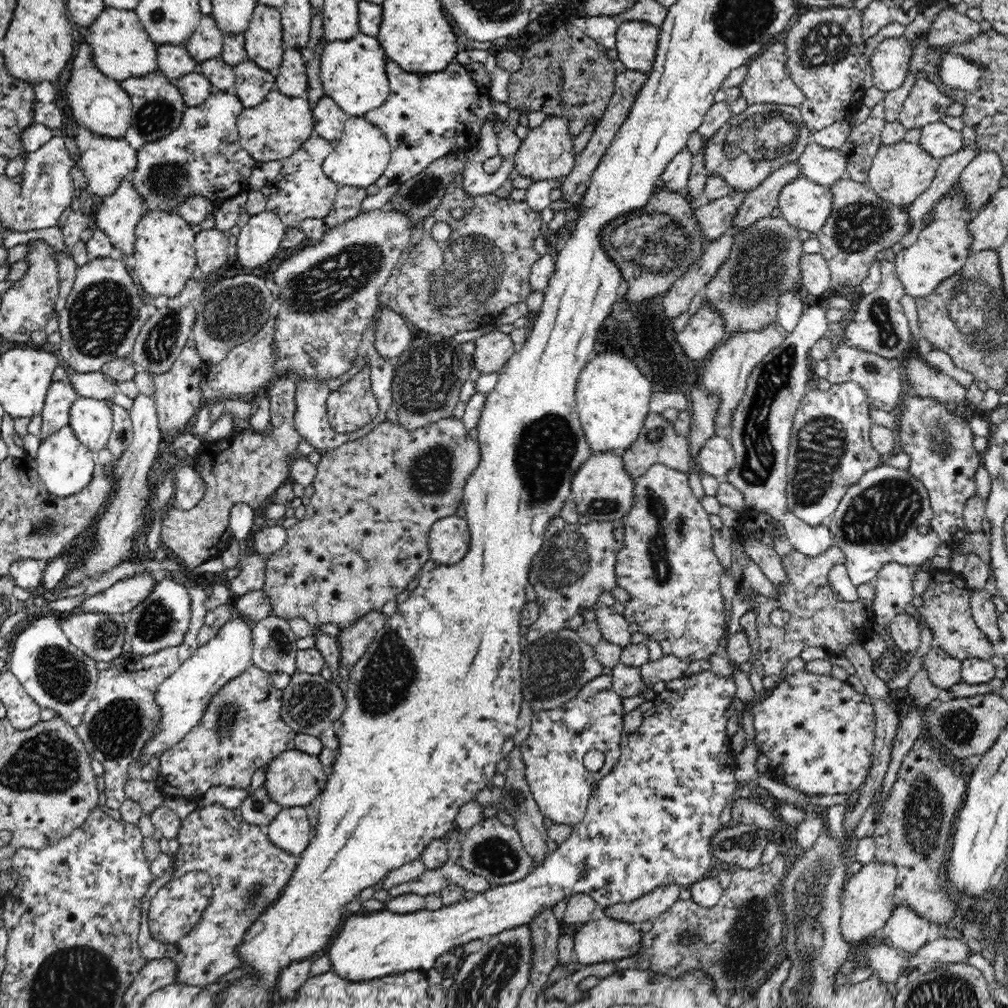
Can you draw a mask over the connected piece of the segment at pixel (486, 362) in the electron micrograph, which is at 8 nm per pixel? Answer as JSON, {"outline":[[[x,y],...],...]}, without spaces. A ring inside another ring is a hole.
{"outline":[[[499,330],[482,335],[474,344],[472,364],[481,374],[499,372],[504,364],[511,360],[517,349],[510,335]]]}

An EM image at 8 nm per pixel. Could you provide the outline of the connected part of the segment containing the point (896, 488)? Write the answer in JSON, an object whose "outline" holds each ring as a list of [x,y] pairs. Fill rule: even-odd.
{"outline":[[[882,464],[864,472],[864,476],[848,488],[834,514],[827,521],[836,546],[845,553],[845,566],[850,581],[858,588],[862,584],[873,582],[887,563],[896,562],[913,569],[937,556],[937,550],[943,542],[932,528],[932,514],[928,489],[907,469]]]}

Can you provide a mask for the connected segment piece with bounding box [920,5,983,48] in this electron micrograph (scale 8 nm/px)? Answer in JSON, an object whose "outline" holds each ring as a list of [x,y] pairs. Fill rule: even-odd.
{"outline":[[[950,5],[938,12],[929,31],[921,37],[920,41],[925,46],[938,48],[938,46],[944,47],[948,44],[962,44],[982,32],[977,21],[970,19],[966,13],[961,14]]]}

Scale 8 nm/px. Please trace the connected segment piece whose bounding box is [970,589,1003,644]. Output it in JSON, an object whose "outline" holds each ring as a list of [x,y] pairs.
{"outline":[[[984,590],[971,592],[971,614],[975,624],[988,636],[992,644],[1001,640],[1002,634],[998,627],[998,611],[993,604],[993,597]]]}

